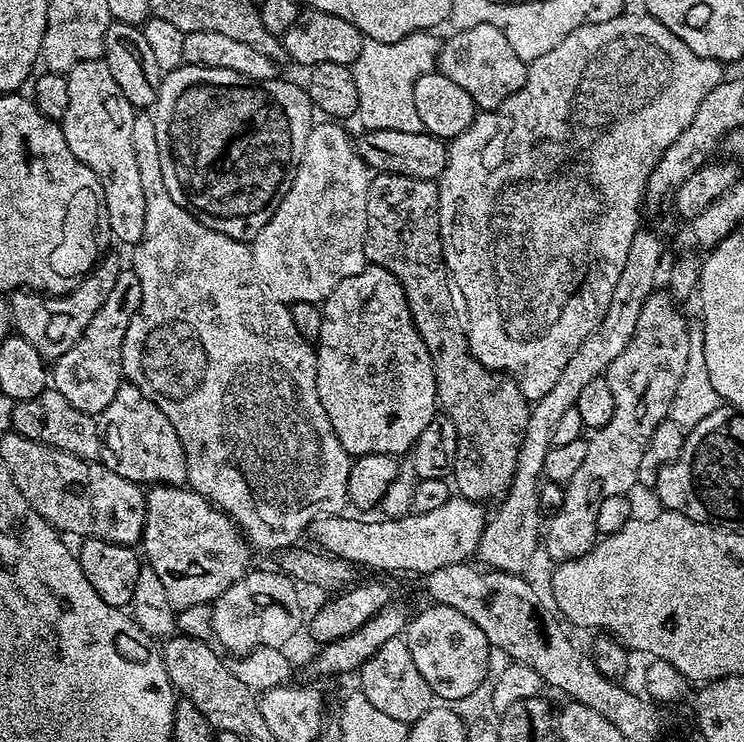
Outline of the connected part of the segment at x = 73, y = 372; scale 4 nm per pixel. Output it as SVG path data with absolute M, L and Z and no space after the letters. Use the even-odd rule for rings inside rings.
M121 270L114 287L107 296L106 302L98 309L98 314L86 326L82 338L62 354L50 368L50 384L70 406L75 406L86 414L99 417L114 402L114 394L118 394L124 371L122 370L122 342L126 338L126 326L130 326L130 318L138 310L142 302L142 282L138 282L138 274L131 270Z

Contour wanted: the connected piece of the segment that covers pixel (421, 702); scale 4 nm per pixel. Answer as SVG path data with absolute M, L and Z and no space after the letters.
M400 636L390 638L390 642L386 642L361 666L358 679L359 691L370 698L371 704L382 710L382 714L390 714L390 718L398 718L398 722L403 724L411 726L433 707L434 697L430 686L426 686L426 678L422 678L418 666L414 666L407 639Z

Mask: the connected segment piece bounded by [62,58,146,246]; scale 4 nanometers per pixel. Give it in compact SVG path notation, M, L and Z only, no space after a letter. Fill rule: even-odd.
M103 58L78 62L66 73L70 102L62 121L66 146L74 158L90 170L102 182L102 194L106 198L106 218L110 218L112 240L134 246L146 230L146 194L142 194L142 178L138 175L138 158L134 154L134 118L137 109L122 94L122 86L114 82L110 66Z

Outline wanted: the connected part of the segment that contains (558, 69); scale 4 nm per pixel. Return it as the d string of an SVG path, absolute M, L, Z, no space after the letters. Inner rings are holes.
M621 14L610 21L579 26L562 39L554 50L528 64L528 78L522 90L506 98L506 102L494 109L477 111L471 126L462 134L452 137L448 144L446 170L438 181L440 241L444 244L444 262L448 265L451 283L458 289L459 299L466 309L470 351L492 371L510 374L529 402L541 400L550 394L550 390L554 390L558 376L562 370L566 370L566 362L574 358L578 346L582 346L582 342L586 342L588 335L602 322L610 306L614 286L618 286L618 274L622 274L622 266L626 266L626 254L630 254L632 236L641 227L640 208L644 204L644 191L648 188L648 179L658 158L662 158L678 134L682 134L682 130L694 122L694 114L698 114L702 98L706 98L706 94L710 94L710 90L714 90L714 86L718 86L726 76L725 65L720 61L702 58L690 46L686 46L682 38L666 30L662 22L647 14L639 15Z

